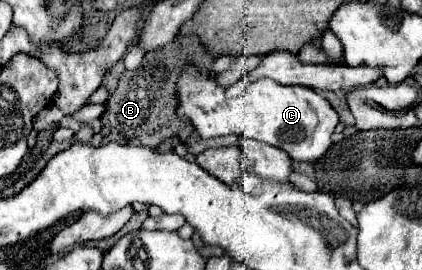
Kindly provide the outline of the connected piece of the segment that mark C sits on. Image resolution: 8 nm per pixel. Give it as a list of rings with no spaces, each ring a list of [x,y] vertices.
[[[183,64],[179,68],[179,78],[177,78],[177,118],[191,124],[195,132],[203,138],[217,138],[217,136],[227,136],[227,134],[237,134],[237,136],[249,136],[253,140],[265,142],[269,146],[283,148],[291,160],[297,162],[315,162],[319,160],[331,146],[331,134],[339,122],[337,112],[331,108],[331,104],[319,96],[315,90],[305,88],[305,86],[281,86],[275,80],[257,80],[257,82],[237,82],[231,86],[221,86],[217,84],[213,74],[203,74],[191,64]]]

